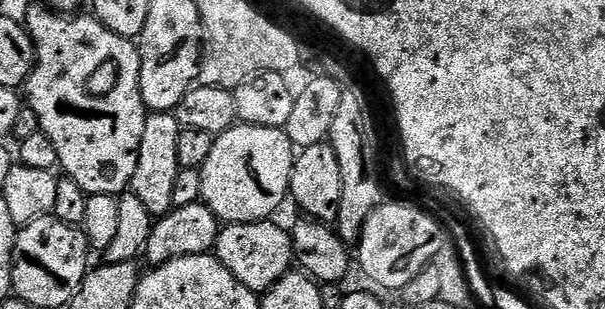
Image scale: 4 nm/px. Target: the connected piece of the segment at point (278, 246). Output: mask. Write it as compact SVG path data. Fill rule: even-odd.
M275 221L226 224L219 232L213 254L221 261L221 265L225 265L225 269L229 269L229 273L233 273L233 277L237 277L237 281L241 281L241 285L245 285L245 289L256 293L266 293L273 285L277 285L277 281L281 281L281 277L292 270L295 258L290 230L286 226L278 227Z

